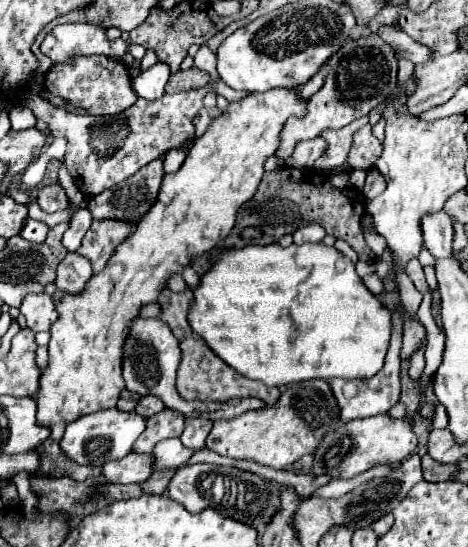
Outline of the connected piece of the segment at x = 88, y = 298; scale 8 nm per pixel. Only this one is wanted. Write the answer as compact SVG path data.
M278 87L266 93L260 93L260 97L252 97L250 93L244 99L230 103L226 111L210 123L208 131L192 145L182 167L176 173L164 175L164 187L160 189L158 201L142 217L142 221L128 235L128 239L118 247L108 267L92 275L92 279L86 283L86 289L80 295L68 295L62 291L54 293L54 303L60 317L58 317L58 323L54 323L50 329L52 337L48 345L48 365L40 375L40 387L36 397L38 425L50 427L50 437L34 449L38 451L38 455L42 455L42 471L38 471L38 477L66 475L70 479L84 481L94 475L100 475L98 467L78 465L72 459L66 459L66 455L60 449L60 439L64 435L66 425L84 415L116 407L120 391L124 389L122 345L124 345L126 329L130 321L138 317L138 311L142 305L154 303L158 299L170 275L180 273L184 265L190 265L192 257L202 255L204 251L210 251L230 233L236 221L236 211L240 209L240 205L252 199L252 195L256 193L262 181L266 159L272 157L276 149L280 147L280 131L284 129L290 117L306 115L306 105L308 105L308 99L300 95L300 87L292 87L292 89Z

